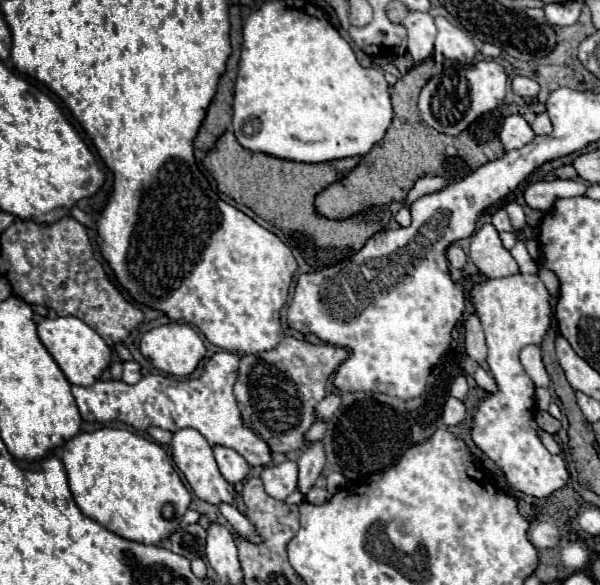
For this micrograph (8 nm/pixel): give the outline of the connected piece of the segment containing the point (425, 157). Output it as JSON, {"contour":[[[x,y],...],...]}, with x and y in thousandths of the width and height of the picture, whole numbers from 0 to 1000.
{"contour":[[[713,101],[663,135],[663,142],[650,152],[657,207],[647,217],[640,241],[623,248],[620,258],[603,268],[600,282],[583,292],[583,299],[553,313],[547,323],[540,323],[527,337],[527,361],[533,368],[547,374],[580,374],[620,350],[643,350],[643,347],[653,347],[657,340],[670,347],[680,326],[690,320],[690,313],[707,299],[730,299],[730,303],[757,309],[757,306],[770,306],[783,299],[787,292],[793,292],[813,275],[800,248],[780,227],[750,234],[703,210],[695,183],[700,152],[727,125],[730,121],[727,121],[723,104]]]}

